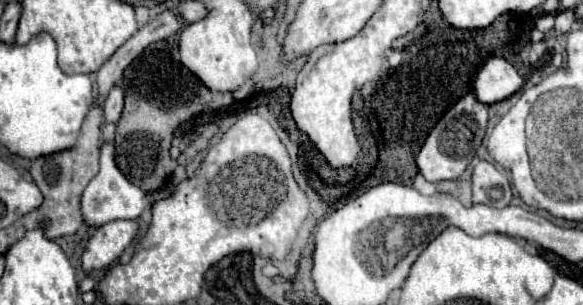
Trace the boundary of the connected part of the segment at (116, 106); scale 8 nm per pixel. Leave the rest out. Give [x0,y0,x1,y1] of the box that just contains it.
[104,88,124,122]

